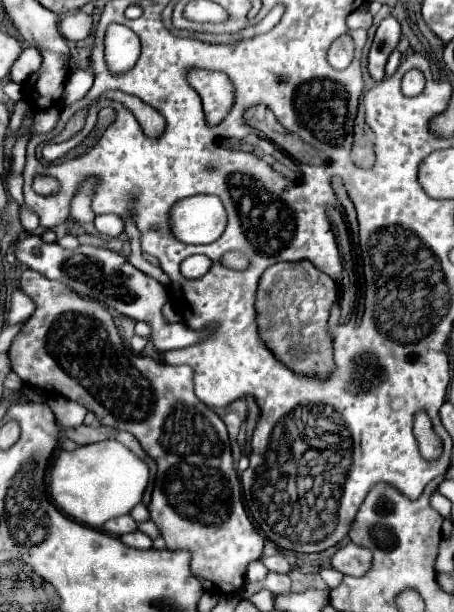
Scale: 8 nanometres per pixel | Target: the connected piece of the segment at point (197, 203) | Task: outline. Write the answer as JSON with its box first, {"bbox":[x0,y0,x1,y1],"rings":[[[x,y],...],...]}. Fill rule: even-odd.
{"bbox":[172,195,226,245],"rings":[[[198,195],[178,201],[172,211],[172,229],[176,239],[200,245],[216,241],[226,229],[226,211],[218,197]]]}

